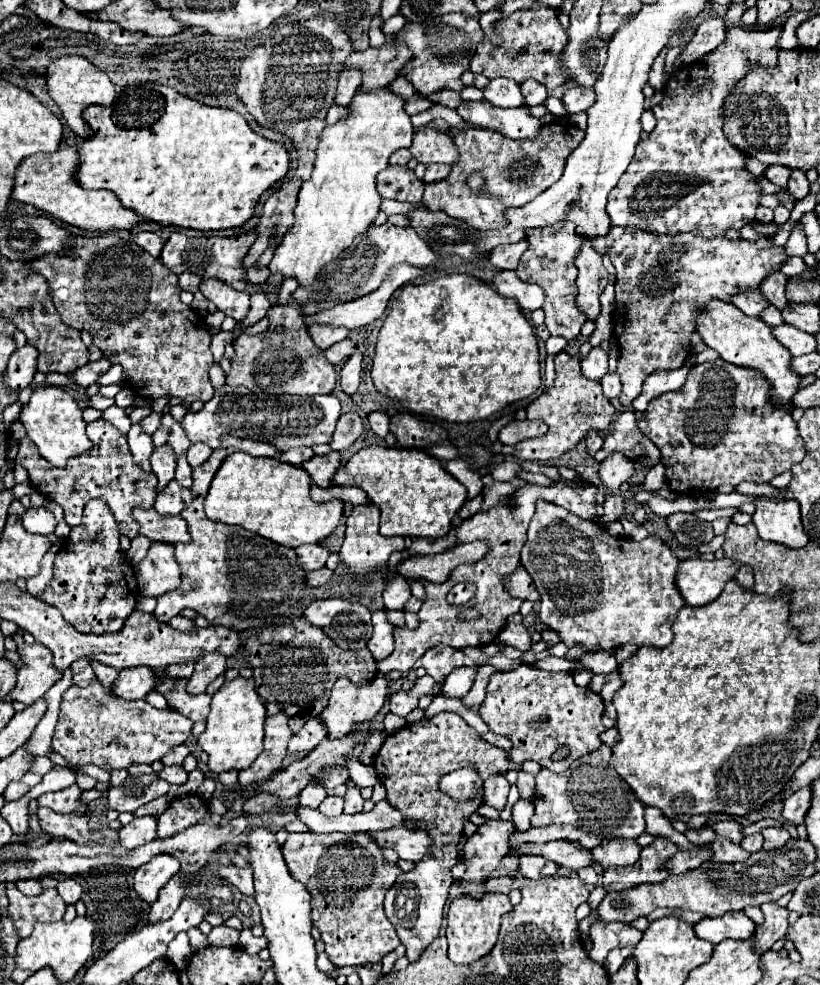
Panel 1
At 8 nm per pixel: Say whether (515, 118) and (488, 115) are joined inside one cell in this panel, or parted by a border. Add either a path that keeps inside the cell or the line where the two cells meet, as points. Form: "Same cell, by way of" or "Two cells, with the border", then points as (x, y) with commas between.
Same cell, by way of (502, 114)

